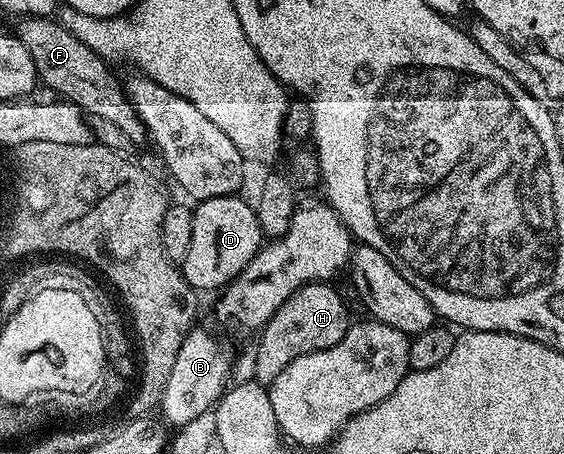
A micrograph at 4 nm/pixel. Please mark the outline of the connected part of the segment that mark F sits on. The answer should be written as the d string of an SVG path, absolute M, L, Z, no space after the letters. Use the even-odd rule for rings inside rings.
M54 16L49 17L25 17L18 22L17 36L20 43L33 55L33 67L38 80L46 88L53 90L56 95L65 101L71 101L84 114L92 118L100 117L107 125L119 129L123 137L128 137L135 145L147 145L149 138L145 123L137 115L137 111L131 106L131 101L121 83L111 74L112 66L97 56L73 31L63 26L62 20Z

